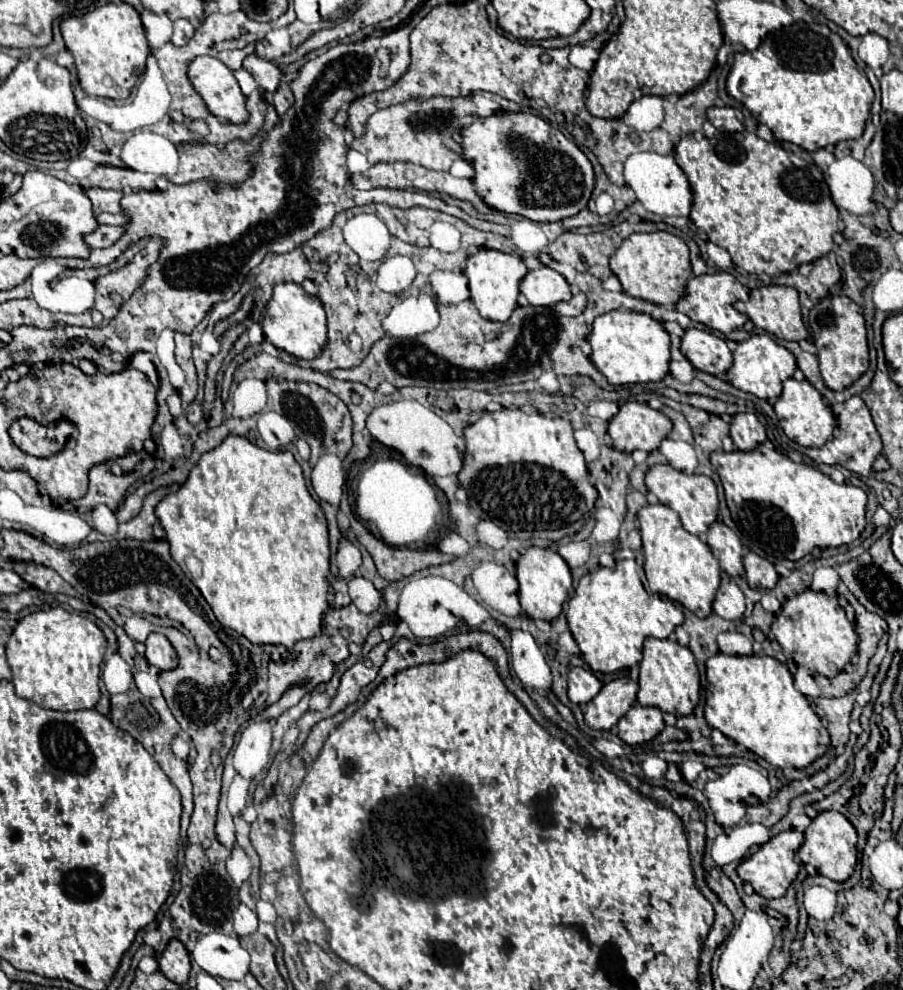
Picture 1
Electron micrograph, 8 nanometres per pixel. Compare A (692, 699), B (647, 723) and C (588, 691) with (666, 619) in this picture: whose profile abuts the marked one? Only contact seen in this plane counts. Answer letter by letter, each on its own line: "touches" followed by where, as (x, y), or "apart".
A: touches (645, 640)
B: apart
C: touches (591, 670)

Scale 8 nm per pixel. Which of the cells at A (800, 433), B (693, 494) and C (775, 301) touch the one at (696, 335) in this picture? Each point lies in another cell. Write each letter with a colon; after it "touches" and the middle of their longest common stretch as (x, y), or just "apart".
A: apart
B: apart
C: apart

